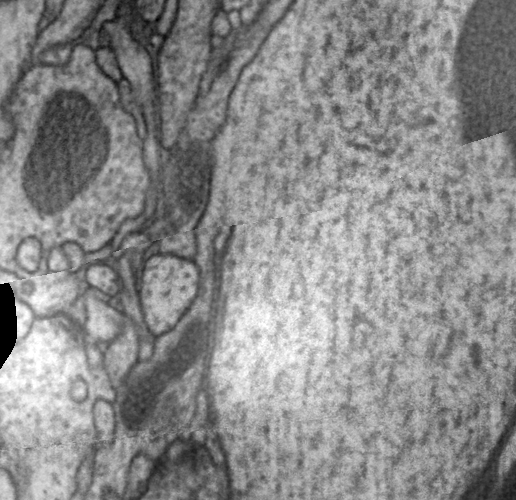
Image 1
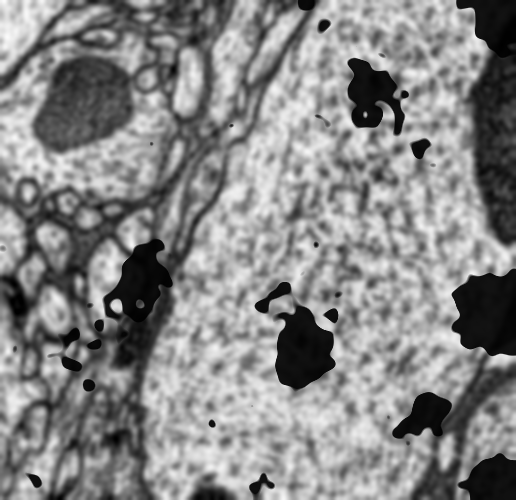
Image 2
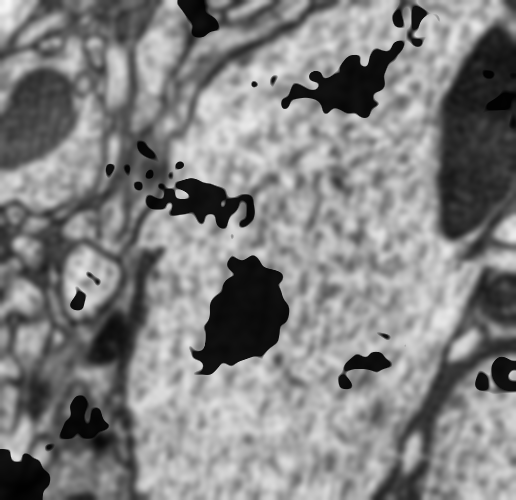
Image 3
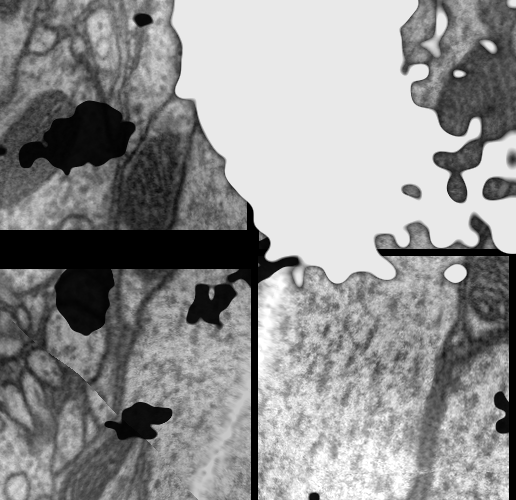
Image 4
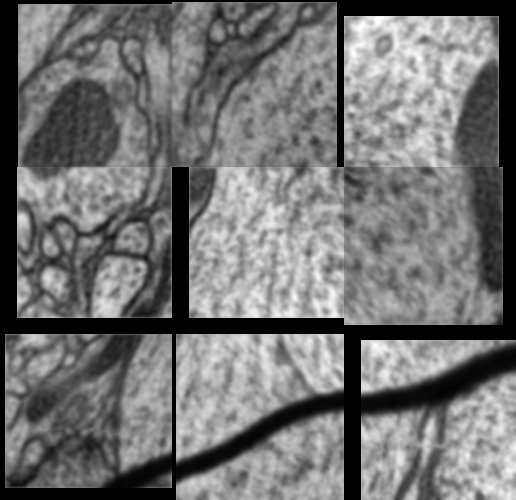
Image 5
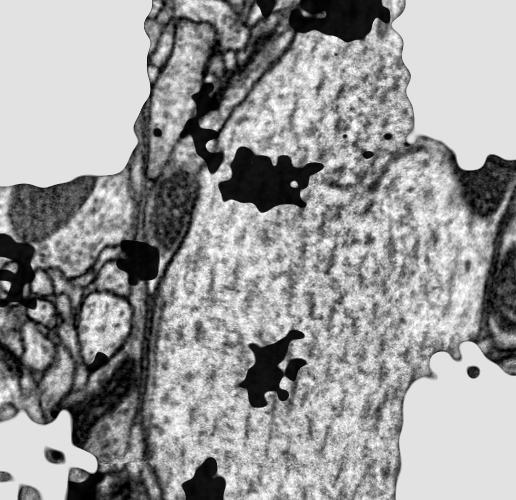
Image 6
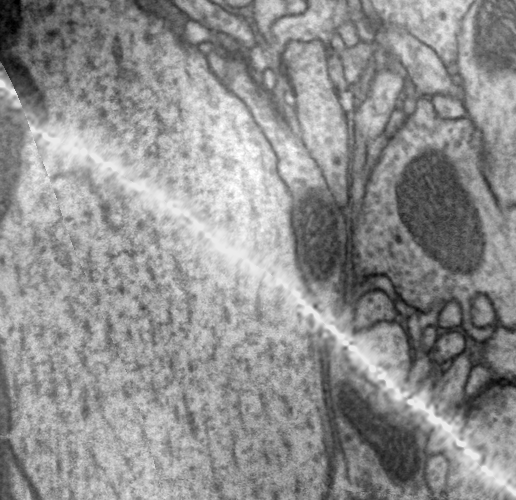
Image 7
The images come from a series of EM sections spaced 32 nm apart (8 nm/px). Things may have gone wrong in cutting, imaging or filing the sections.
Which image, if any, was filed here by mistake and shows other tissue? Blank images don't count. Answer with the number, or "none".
none

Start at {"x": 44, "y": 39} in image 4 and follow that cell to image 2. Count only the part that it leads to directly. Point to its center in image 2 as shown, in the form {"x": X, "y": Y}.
{"x": 103, "y": 36}

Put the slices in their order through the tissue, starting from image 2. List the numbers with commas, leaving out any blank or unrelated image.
2, 3, 5, 1, 6, 7, 4

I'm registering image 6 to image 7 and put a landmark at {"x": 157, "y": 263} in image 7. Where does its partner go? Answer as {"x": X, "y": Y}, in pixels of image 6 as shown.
{"x": 321, "y": 258}

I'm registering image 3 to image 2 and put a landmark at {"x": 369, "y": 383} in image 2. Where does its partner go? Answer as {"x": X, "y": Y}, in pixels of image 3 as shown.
{"x": 332, "y": 393}

